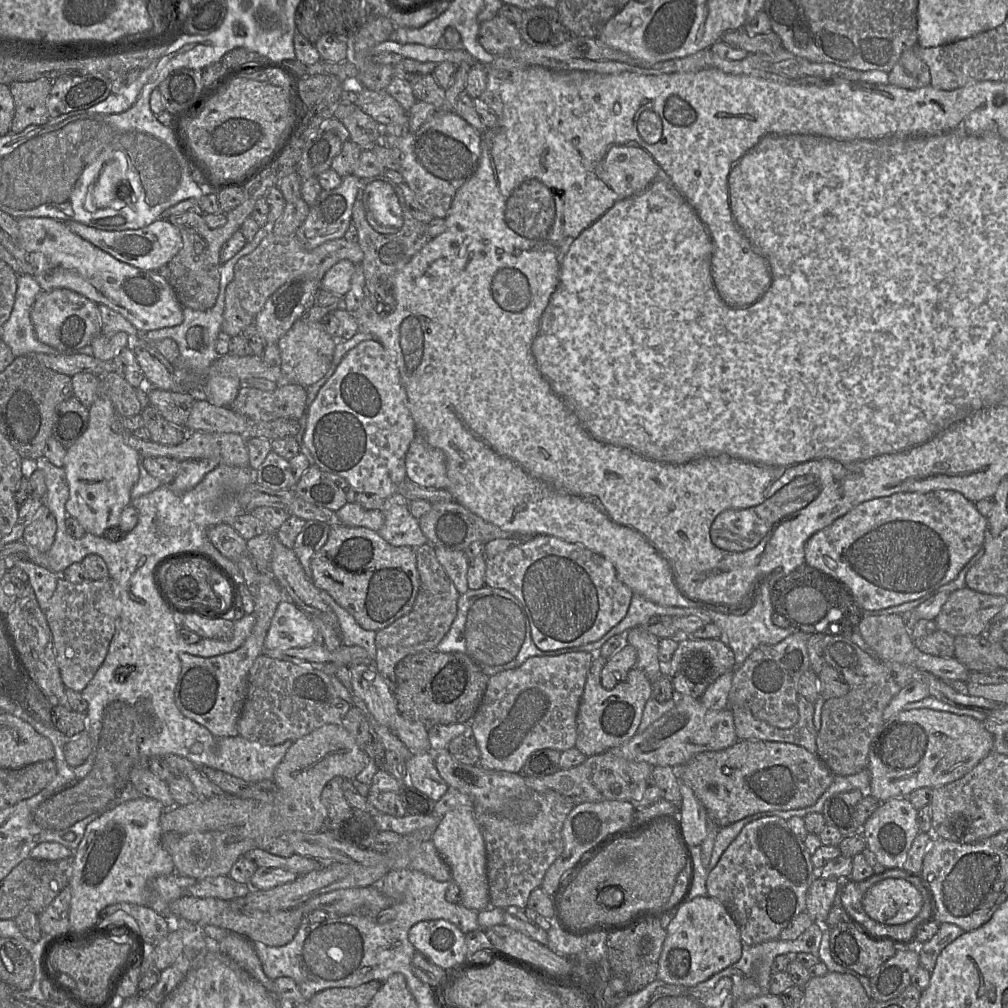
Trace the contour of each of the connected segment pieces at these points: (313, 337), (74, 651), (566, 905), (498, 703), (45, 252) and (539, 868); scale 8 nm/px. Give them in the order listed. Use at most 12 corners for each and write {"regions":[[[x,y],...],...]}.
{"regions":[[[298,319],[277,343],[286,381],[304,388],[330,368],[336,338]],[[59,576],[44,615],[67,689],[81,693],[119,614],[111,578]],[[672,821],[616,840],[561,895],[579,931],[666,909],[688,852]],[[594,654],[490,676],[471,720],[478,765],[521,773],[575,747]],[[22,217],[42,291],[72,290],[139,333],[180,325],[167,280],[65,222]],[[557,792],[473,806],[490,906],[527,907],[564,850]]]}

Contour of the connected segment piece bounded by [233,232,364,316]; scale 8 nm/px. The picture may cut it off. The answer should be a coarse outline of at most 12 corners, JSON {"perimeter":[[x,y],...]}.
{"perimeter":[[270,232],[237,261],[241,306],[256,316],[296,278],[322,280],[337,262],[361,264],[343,237],[306,250]]}

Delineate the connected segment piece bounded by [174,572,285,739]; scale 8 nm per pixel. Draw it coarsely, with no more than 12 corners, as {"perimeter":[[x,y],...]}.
{"perimeter":[[259,574],[256,624],[235,651],[180,654],[174,701],[216,738],[238,736],[249,670],[284,592]]}

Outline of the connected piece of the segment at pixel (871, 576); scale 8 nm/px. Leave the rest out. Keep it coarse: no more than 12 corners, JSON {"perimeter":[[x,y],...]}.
{"perimeter":[[959,492],[862,502],[805,563],[863,610],[918,600],[983,547]]}

